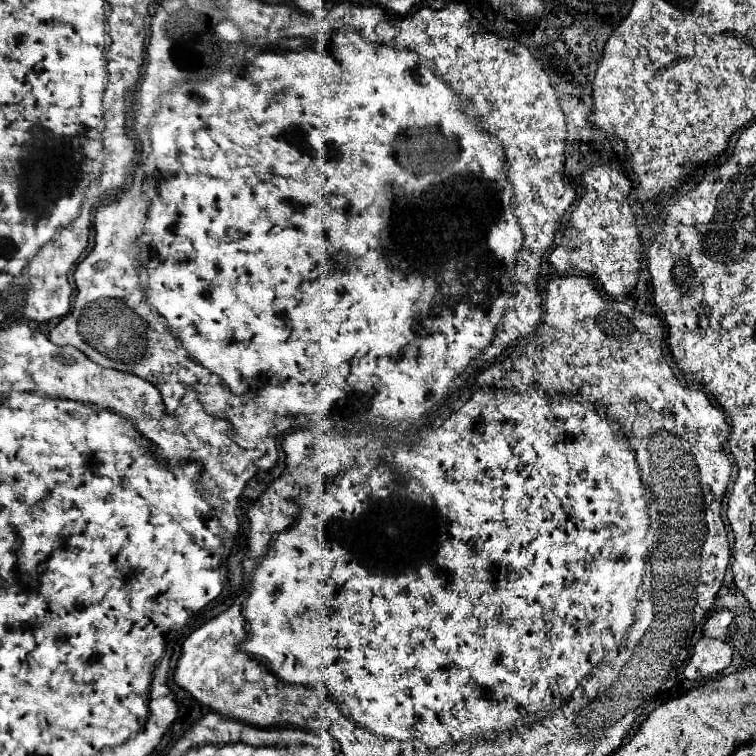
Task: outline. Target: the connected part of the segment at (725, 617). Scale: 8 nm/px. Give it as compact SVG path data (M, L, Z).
M729 609L715 611L707 617L707 621L703 625L703 635L725 639L725 633L727 633L727 627L729 627L731 621L733 621L733 613Z

